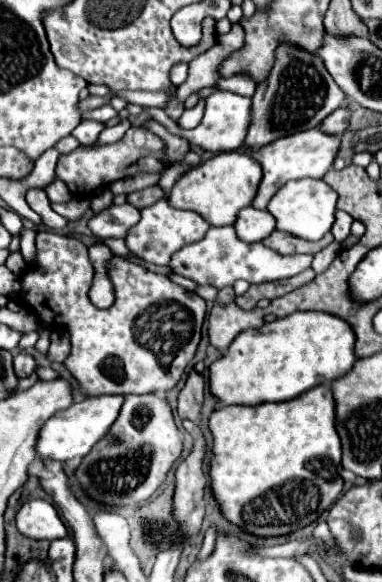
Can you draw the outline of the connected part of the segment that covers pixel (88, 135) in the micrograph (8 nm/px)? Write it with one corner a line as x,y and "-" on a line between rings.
86,119
86,121
80,121
80,125
72,131
72,135
82,143
82,145
92,145
100,131
104,129
104,123
98,123
98,121
92,121
92,119

